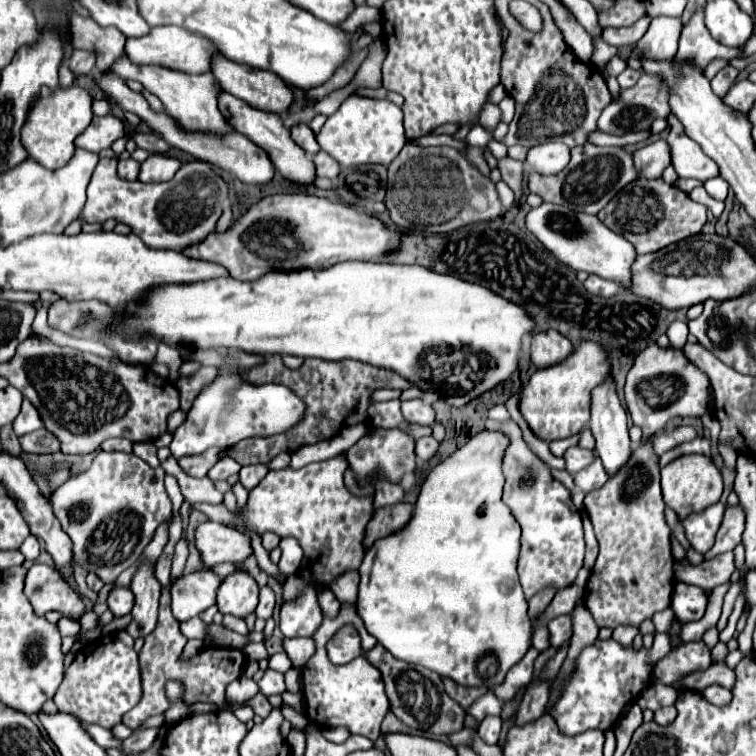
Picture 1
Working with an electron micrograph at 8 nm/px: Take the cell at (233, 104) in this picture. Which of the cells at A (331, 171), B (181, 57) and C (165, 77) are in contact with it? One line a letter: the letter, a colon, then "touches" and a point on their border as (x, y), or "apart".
A: touches (314, 165)
B: apart
C: touches (224, 114)

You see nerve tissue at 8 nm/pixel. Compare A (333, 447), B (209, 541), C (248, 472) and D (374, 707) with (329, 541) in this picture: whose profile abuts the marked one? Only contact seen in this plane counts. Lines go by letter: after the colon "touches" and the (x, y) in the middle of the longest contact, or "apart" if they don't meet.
A: touches (315, 461)
B: touches (219, 522)
C: touches (260, 481)
D: touches (318, 628)

